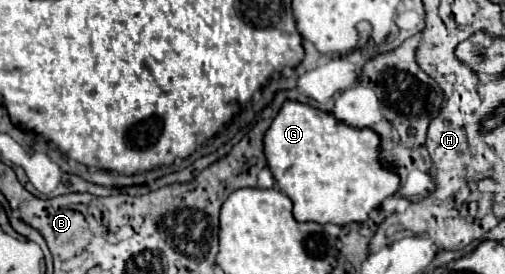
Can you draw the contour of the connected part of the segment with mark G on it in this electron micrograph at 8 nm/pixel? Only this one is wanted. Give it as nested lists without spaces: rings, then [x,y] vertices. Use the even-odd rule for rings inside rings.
[[[285,101],[263,141],[269,169],[279,189],[293,201],[293,215],[297,221],[313,221],[319,225],[363,223],[369,219],[369,213],[373,209],[377,209],[387,197],[395,195],[399,189],[399,175],[395,167],[385,167],[379,159],[381,139],[373,129],[351,129],[349,125],[337,121],[331,113],[315,109],[311,105],[299,101]]]

